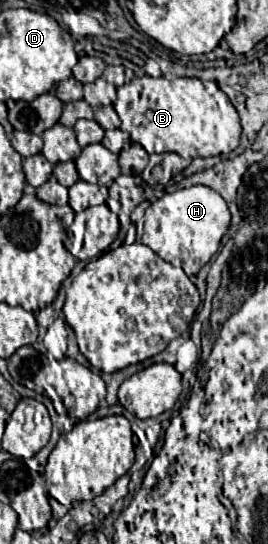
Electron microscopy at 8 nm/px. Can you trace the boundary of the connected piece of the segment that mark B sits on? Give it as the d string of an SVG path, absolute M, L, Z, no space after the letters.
M134 77L118 89L114 109L122 121L122 129L148 153L174 151L184 159L194 159L228 155L240 143L240 117L216 83L190 77Z

